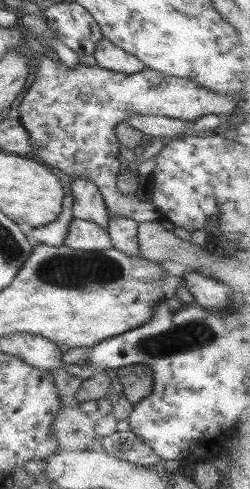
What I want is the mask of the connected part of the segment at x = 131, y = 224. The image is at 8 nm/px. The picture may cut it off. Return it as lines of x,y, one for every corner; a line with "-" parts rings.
109,216
105,228
112,247
121,251
125,256
141,257
136,237
137,222
125,216

